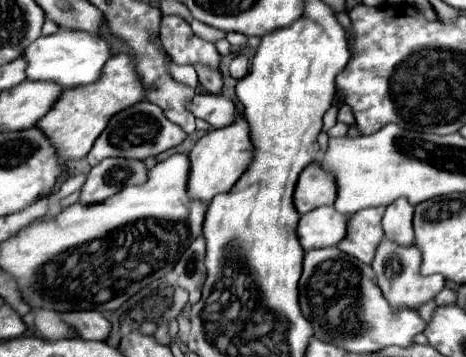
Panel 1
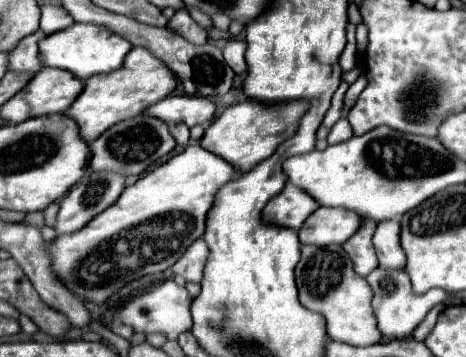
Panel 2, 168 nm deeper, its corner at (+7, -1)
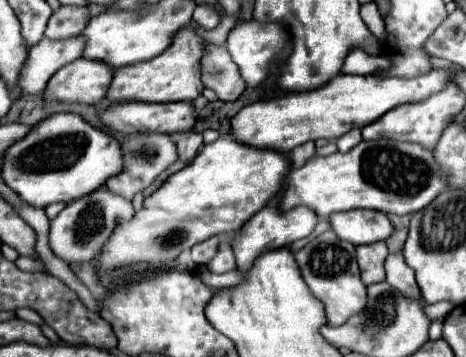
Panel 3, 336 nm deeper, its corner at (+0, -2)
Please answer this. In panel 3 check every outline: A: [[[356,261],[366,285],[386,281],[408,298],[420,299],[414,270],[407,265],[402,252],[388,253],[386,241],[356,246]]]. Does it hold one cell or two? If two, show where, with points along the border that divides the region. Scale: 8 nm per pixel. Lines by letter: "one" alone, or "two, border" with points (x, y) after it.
A: two, border (388, 253), (383, 259), (386, 280)

